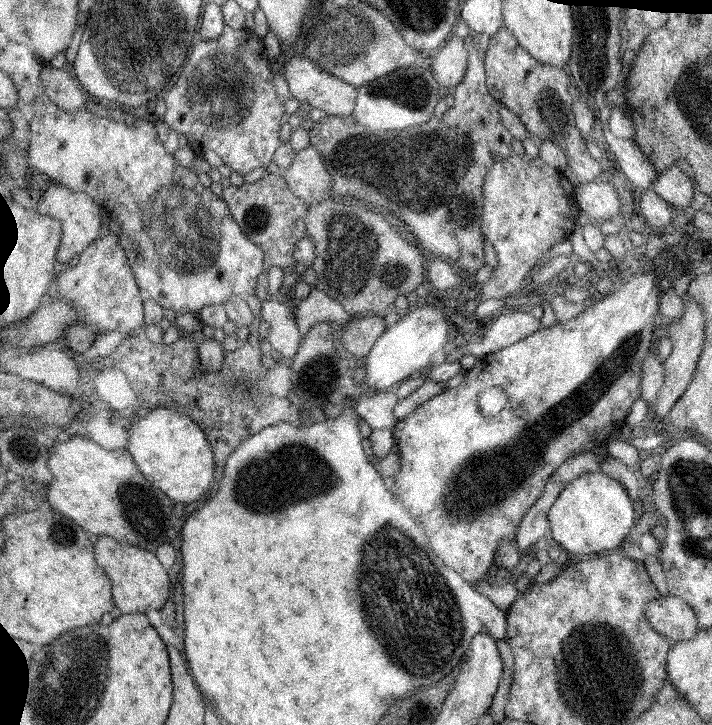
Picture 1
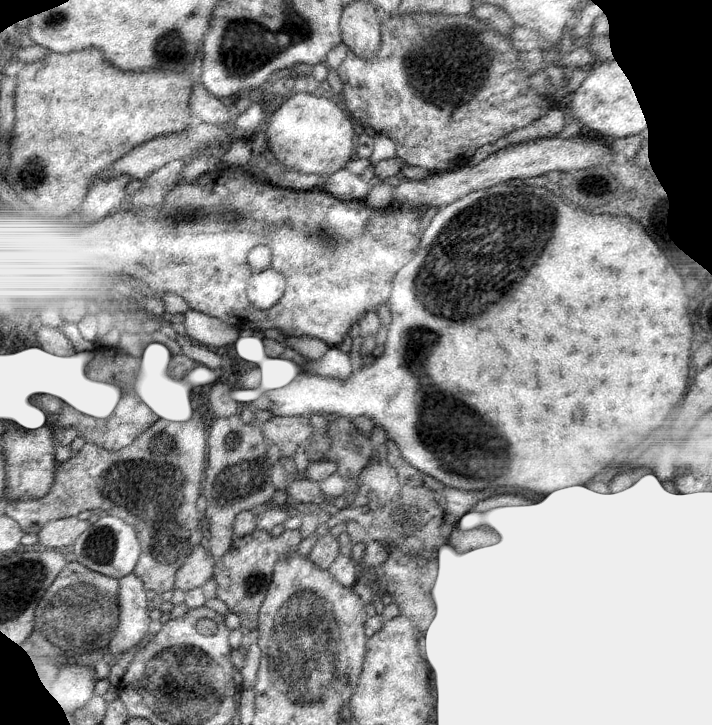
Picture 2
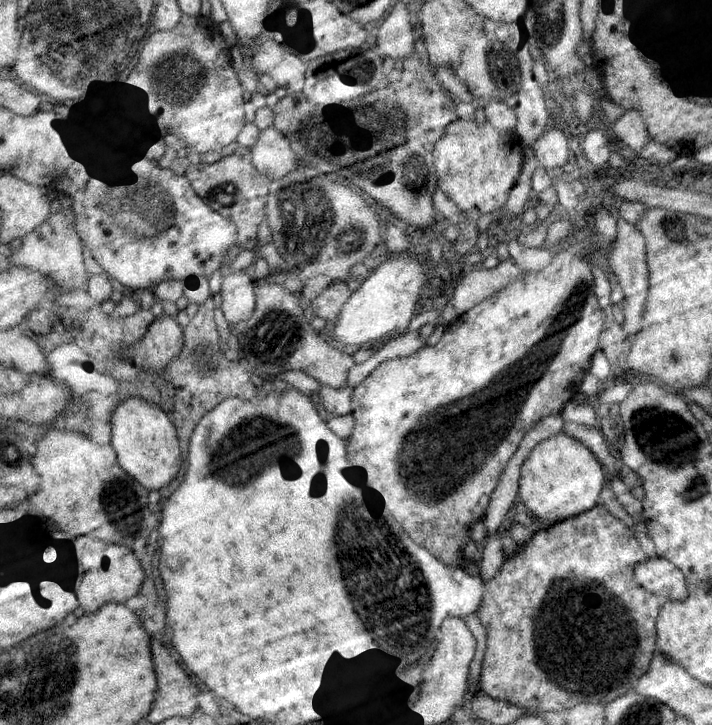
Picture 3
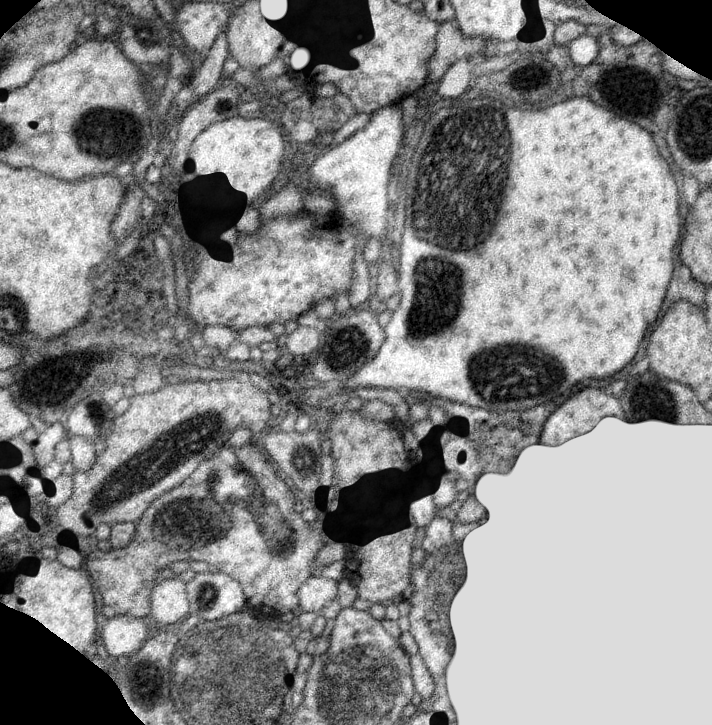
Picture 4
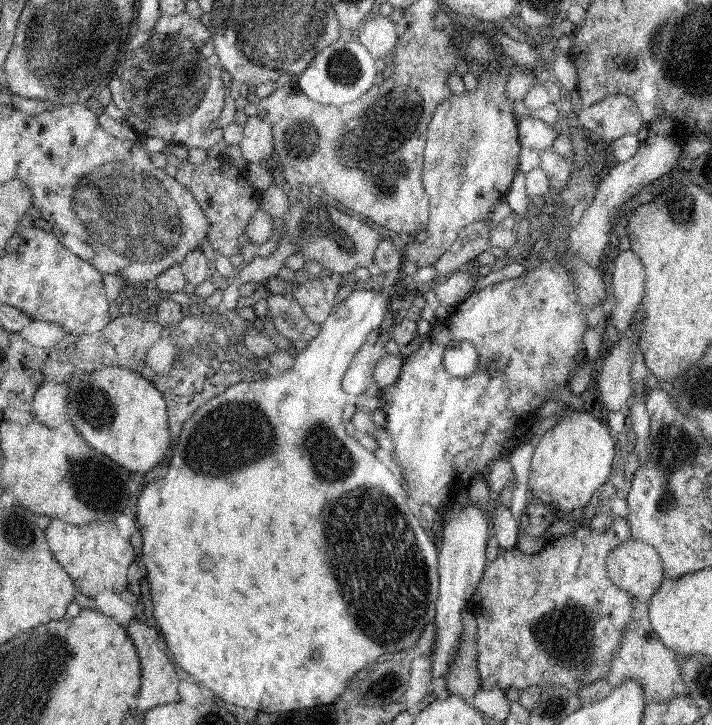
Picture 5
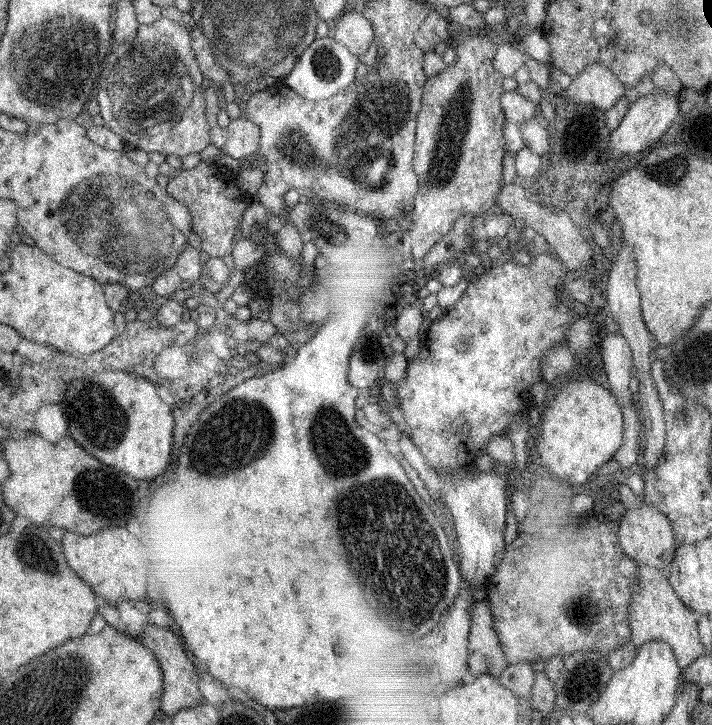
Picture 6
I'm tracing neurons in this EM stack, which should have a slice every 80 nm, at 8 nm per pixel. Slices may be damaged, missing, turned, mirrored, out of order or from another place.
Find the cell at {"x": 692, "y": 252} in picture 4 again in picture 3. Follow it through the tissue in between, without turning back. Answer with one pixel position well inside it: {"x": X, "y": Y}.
{"x": 176, "y": 696}

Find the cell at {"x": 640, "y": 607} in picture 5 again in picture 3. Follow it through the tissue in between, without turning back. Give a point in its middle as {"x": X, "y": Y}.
{"x": 711, "y": 713}

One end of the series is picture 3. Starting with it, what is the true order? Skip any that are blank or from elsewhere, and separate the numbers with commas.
3, 1, 2, 5, 6, 4

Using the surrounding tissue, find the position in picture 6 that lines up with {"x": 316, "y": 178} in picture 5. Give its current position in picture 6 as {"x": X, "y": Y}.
{"x": 306, "y": 175}

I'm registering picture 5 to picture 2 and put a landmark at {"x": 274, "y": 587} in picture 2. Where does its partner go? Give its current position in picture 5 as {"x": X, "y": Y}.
{"x": 198, "y": 212}

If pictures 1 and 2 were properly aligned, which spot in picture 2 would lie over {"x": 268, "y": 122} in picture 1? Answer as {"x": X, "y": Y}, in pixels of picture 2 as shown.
{"x": 177, "y": 628}

